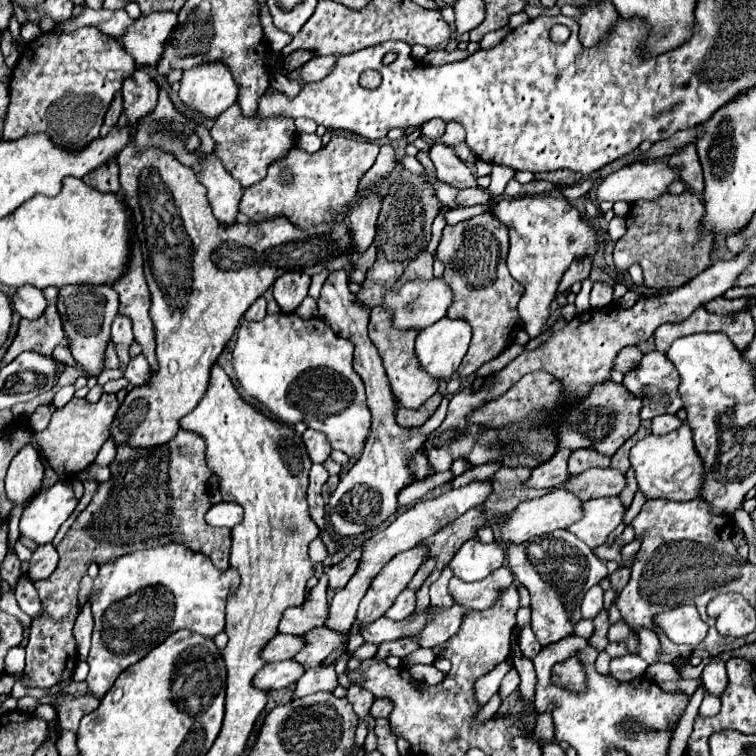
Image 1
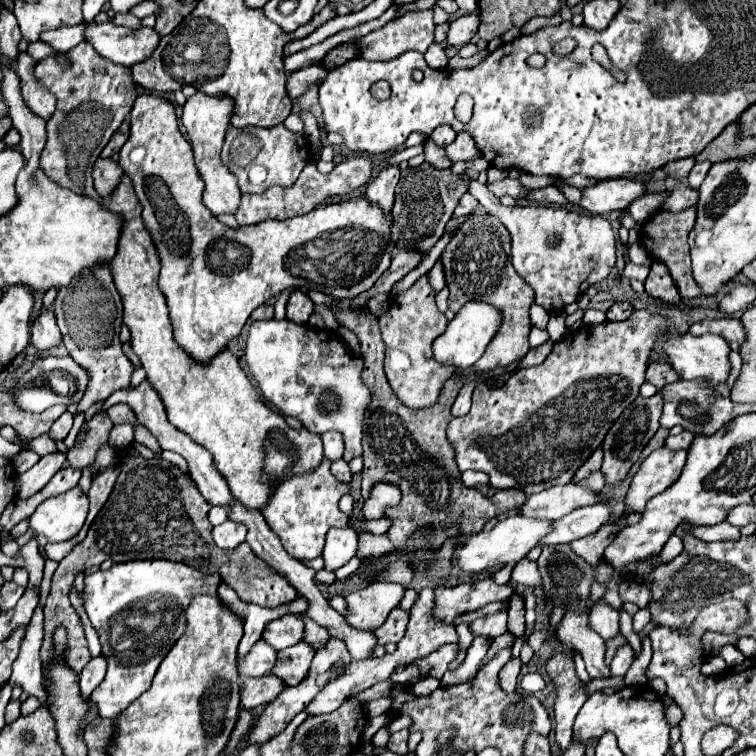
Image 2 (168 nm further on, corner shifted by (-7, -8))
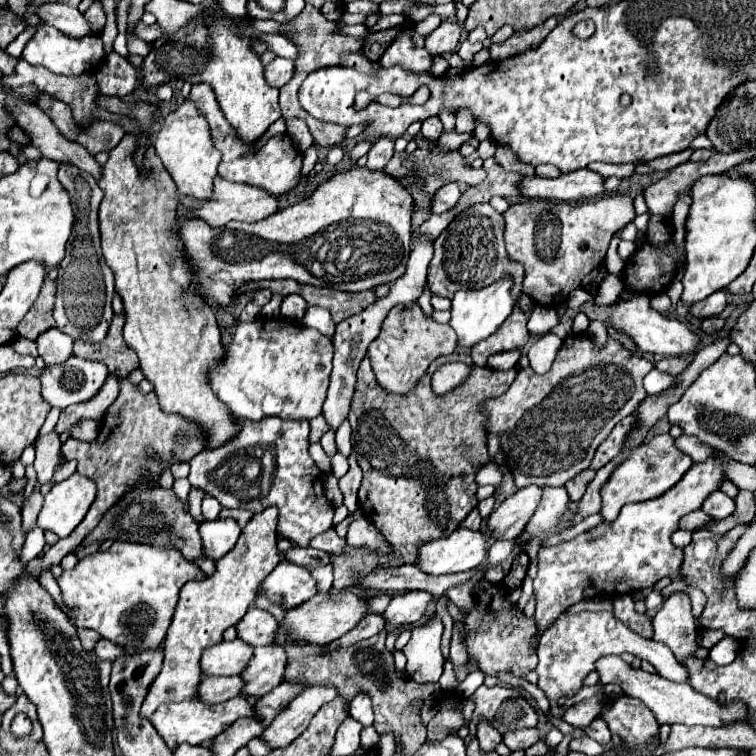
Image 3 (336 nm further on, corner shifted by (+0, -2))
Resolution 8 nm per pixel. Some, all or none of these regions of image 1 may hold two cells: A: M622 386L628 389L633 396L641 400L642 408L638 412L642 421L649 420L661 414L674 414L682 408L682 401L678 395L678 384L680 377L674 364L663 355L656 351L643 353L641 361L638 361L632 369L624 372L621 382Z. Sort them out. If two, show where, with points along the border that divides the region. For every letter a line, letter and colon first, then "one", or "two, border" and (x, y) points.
A: one

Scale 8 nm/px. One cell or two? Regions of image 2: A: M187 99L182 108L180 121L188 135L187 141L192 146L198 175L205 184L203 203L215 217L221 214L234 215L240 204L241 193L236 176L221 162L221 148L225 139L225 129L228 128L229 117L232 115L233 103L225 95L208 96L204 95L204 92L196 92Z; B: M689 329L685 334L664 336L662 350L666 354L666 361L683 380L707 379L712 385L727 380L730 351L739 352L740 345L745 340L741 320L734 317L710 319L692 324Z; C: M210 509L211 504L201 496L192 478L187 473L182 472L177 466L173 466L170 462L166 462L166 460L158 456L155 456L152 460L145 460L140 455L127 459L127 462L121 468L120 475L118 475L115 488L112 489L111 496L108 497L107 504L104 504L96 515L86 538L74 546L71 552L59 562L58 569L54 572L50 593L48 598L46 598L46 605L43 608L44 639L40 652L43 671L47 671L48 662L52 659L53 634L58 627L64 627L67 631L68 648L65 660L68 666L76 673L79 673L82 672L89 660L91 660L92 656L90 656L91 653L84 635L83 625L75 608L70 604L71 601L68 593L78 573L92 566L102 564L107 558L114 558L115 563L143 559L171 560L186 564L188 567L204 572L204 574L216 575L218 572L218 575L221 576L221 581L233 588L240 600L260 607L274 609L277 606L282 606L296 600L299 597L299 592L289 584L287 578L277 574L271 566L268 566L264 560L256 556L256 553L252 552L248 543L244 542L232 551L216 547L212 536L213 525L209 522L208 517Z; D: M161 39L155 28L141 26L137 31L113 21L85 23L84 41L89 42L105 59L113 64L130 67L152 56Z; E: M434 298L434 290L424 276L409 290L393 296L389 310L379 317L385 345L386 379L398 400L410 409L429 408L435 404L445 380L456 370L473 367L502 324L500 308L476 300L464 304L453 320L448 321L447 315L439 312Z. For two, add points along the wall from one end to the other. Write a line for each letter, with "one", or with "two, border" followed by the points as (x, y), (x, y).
A: one
B: two, border (688, 332), (694, 335), (708, 332), (715, 333), (727, 343), (731, 350)
C: one
D: one
E: two, border (449, 321), (444, 331), (433, 342), (432, 354), (436, 360), (451, 364), (456, 369)

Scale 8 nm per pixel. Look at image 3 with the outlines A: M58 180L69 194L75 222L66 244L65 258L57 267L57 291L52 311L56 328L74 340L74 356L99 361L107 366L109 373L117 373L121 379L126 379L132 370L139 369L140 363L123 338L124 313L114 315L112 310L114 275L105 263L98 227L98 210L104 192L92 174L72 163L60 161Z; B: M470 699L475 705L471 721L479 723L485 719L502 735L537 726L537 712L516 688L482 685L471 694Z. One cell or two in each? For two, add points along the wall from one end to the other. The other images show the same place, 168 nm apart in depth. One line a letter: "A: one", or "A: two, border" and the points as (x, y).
A: two, border (113, 314), (108, 330), (101, 341), (85, 342), (78, 340), (74, 343)
B: one

